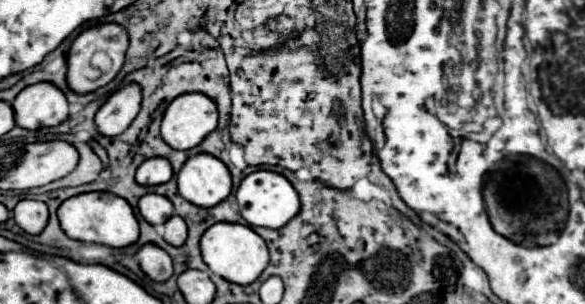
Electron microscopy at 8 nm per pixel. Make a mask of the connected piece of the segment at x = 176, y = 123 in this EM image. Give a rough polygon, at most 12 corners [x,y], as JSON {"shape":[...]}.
{"shape":[[183,93],[163,115],[161,137],[193,149],[217,127],[217,103]]}

